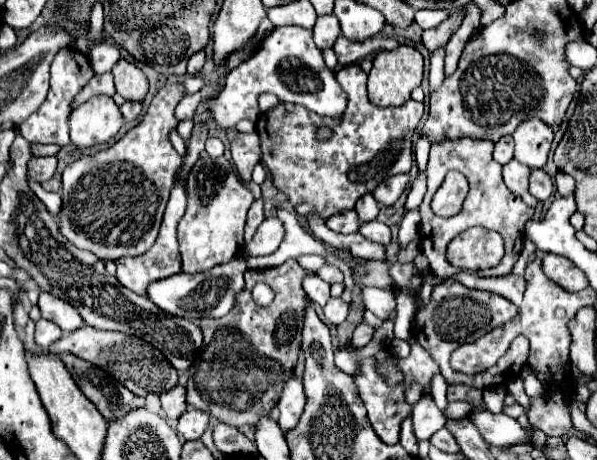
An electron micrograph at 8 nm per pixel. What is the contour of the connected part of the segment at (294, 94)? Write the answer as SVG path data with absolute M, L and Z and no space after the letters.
M283 26L283 28L275 28L261 44L259 48L247 58L243 60L237 68L233 68L227 76L227 84L223 88L223 92L207 102L207 112L211 114L211 120L221 126L221 128L235 128L239 120L251 120L257 122L261 110L259 110L259 96L261 94L275 94L281 102L293 102L293 104L301 104L305 108L309 108L311 112L319 114L319 116L333 116L339 118L347 106L347 96L343 92L343 88L339 86L339 82L335 80L333 70L329 70L323 62L323 50L315 46L313 42L313 32L299 28L299 26Z

